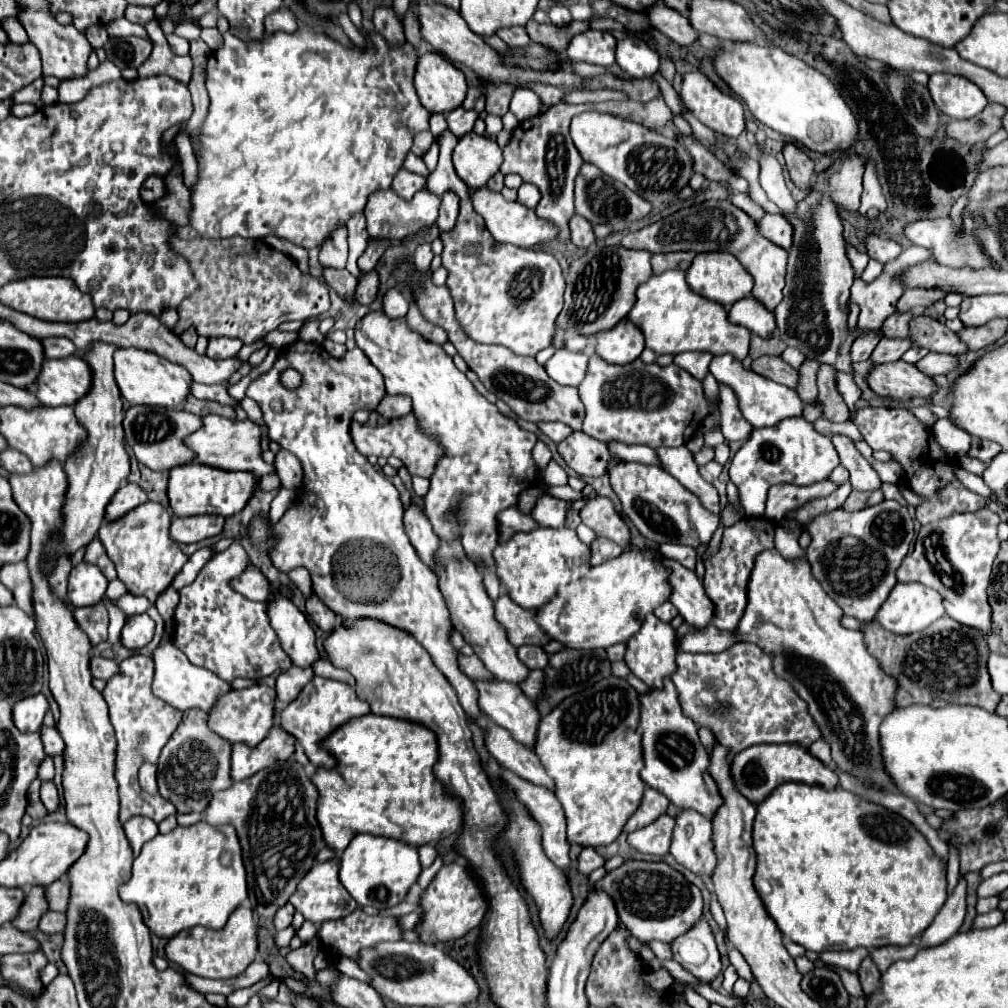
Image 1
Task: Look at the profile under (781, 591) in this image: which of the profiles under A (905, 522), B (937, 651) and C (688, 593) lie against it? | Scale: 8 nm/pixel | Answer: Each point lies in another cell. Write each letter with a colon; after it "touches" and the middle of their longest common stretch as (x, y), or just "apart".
A: touches (822, 587)
B: touches (880, 665)
C: touches (703, 627)

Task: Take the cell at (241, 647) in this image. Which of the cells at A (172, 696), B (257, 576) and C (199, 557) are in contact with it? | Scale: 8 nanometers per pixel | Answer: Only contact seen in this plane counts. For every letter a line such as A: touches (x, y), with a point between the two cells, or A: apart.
A: touches (197, 665)
B: touches (241, 593)
C: touches (198, 572)

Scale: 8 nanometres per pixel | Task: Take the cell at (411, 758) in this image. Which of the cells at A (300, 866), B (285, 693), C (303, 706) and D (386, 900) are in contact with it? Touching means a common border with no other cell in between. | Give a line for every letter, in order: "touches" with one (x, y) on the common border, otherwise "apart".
A: touches (316, 807)
B: apart
C: touches (328, 735)
D: touches (380, 836)

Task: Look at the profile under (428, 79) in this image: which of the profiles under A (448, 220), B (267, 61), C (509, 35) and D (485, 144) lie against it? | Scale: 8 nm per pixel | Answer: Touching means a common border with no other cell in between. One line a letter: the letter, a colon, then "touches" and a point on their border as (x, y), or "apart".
A: apart
B: touches (415, 89)
C: apart
D: apart

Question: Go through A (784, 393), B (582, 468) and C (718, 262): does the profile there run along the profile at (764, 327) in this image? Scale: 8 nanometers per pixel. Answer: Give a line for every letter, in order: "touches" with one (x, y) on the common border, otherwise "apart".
A: apart
B: apart
C: touches (738, 299)

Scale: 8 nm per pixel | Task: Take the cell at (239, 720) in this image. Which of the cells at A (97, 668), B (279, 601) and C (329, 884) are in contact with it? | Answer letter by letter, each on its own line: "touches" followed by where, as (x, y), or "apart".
A: apart
B: apart
C: apart

